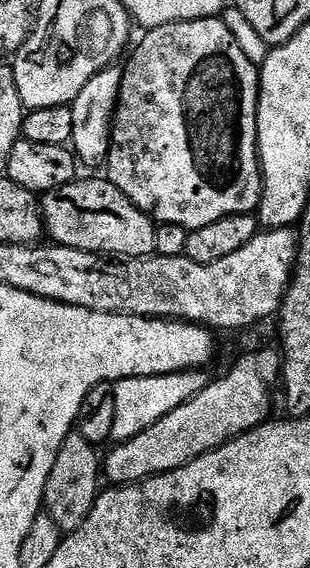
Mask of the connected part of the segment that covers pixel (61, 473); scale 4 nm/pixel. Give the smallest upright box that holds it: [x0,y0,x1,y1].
[43,433,102,533]

